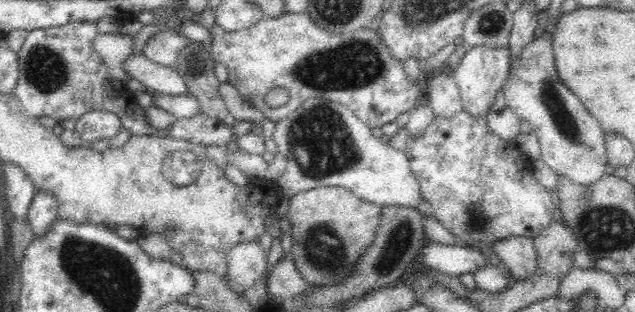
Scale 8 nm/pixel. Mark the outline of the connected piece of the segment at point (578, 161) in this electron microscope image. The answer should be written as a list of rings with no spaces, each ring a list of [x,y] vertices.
[[[556,21],[547,27],[547,33],[543,37],[532,38],[521,55],[514,61],[510,69],[510,76],[503,85],[506,106],[510,107],[512,112],[523,121],[529,121],[531,131],[537,136],[540,145],[540,159],[548,168],[559,176],[567,176],[575,184],[588,186],[606,174],[605,169],[609,166],[605,147],[606,139],[601,126],[595,121],[595,117],[587,113],[587,109],[581,105],[581,101],[577,101],[577,97],[557,77],[551,49],[551,37],[556,30]]]

